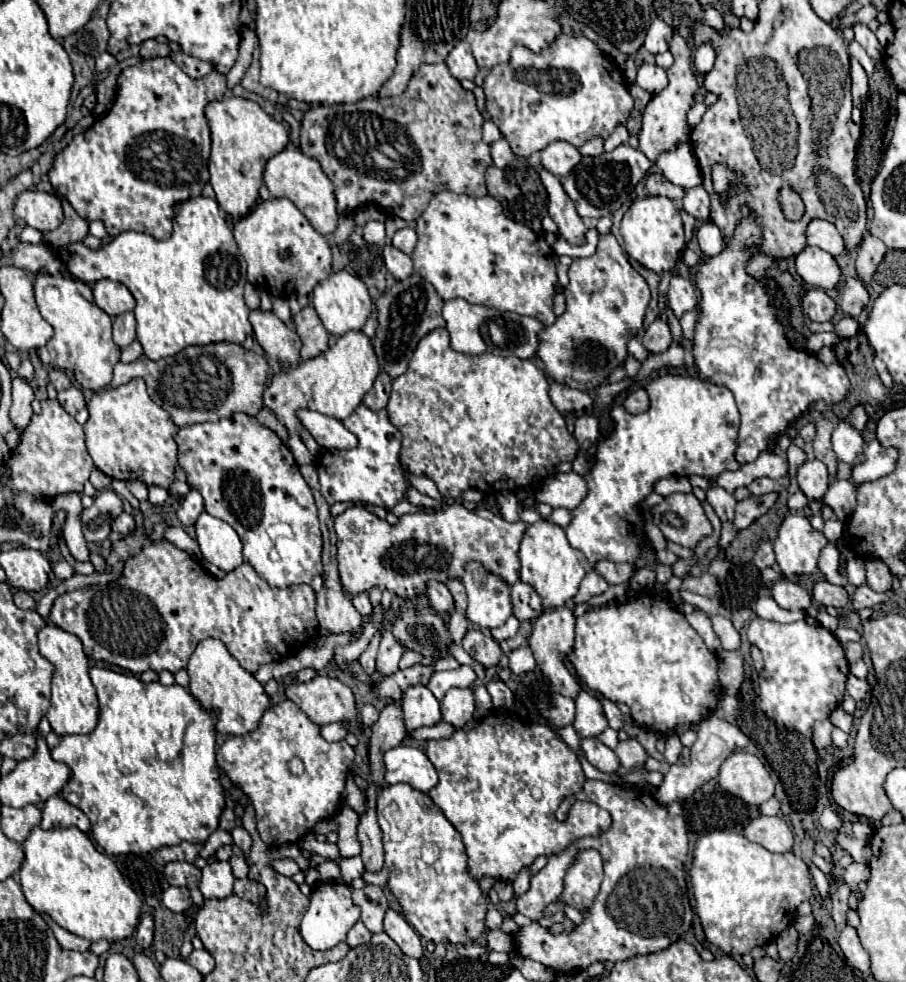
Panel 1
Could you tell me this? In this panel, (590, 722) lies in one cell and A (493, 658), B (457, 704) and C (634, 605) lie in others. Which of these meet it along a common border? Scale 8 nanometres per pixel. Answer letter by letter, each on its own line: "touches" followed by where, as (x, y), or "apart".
A: apart
B: apart
C: touches (593, 693)

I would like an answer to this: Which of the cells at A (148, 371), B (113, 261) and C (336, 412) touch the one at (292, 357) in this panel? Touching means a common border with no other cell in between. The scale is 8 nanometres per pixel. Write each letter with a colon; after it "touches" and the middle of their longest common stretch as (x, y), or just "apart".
A: touches (266, 356)
B: touches (250, 323)
C: touches (292, 365)

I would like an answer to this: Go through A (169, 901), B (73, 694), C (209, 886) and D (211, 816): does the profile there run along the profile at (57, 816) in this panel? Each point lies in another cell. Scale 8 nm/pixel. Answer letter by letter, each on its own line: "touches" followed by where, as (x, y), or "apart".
A: apart
B: apart
C: apart
D: touches (79, 809)

